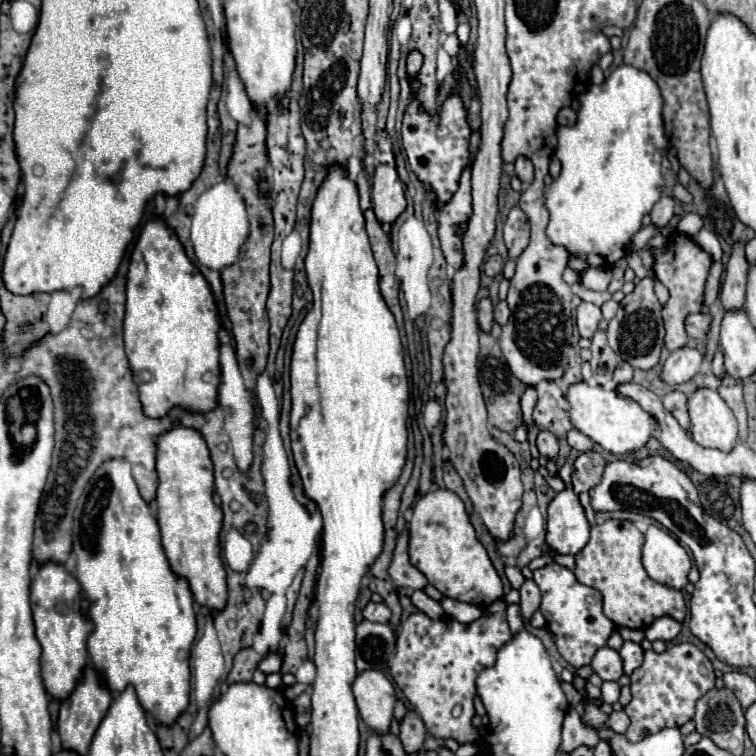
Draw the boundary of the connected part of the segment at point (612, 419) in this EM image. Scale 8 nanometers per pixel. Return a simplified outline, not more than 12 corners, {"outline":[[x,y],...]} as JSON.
{"outline":[[569,386],[571,424],[611,454],[643,448],[653,416],[617,390]]}

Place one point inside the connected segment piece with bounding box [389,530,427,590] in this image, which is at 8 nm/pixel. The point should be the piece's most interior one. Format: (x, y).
(402, 572)

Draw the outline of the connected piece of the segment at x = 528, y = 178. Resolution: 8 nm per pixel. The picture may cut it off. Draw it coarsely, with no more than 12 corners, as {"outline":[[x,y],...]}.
{"outline":[[525,156],[515,160],[515,172],[523,186],[533,182],[533,164]]}

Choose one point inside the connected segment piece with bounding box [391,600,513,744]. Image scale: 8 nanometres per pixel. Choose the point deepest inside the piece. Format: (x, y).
(436, 663)

